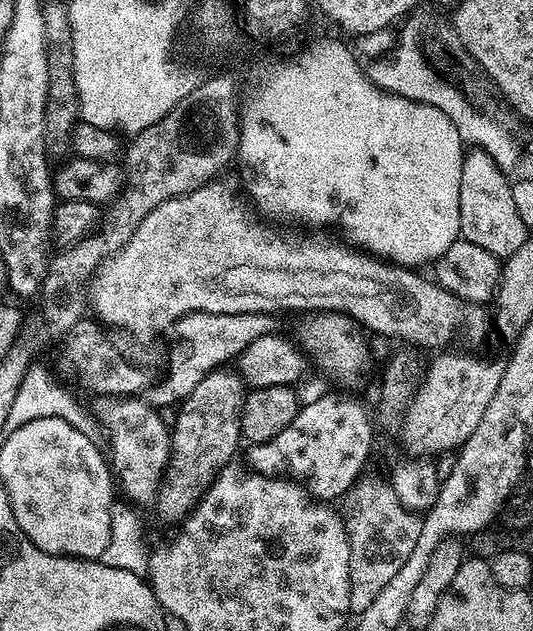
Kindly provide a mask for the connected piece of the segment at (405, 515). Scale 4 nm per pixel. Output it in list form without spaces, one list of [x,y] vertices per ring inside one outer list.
[[[361,476],[343,498],[342,516],[350,543],[350,610],[359,615],[370,607],[378,591],[398,575],[414,543],[418,543],[421,518],[394,495],[391,484],[380,477]]]

